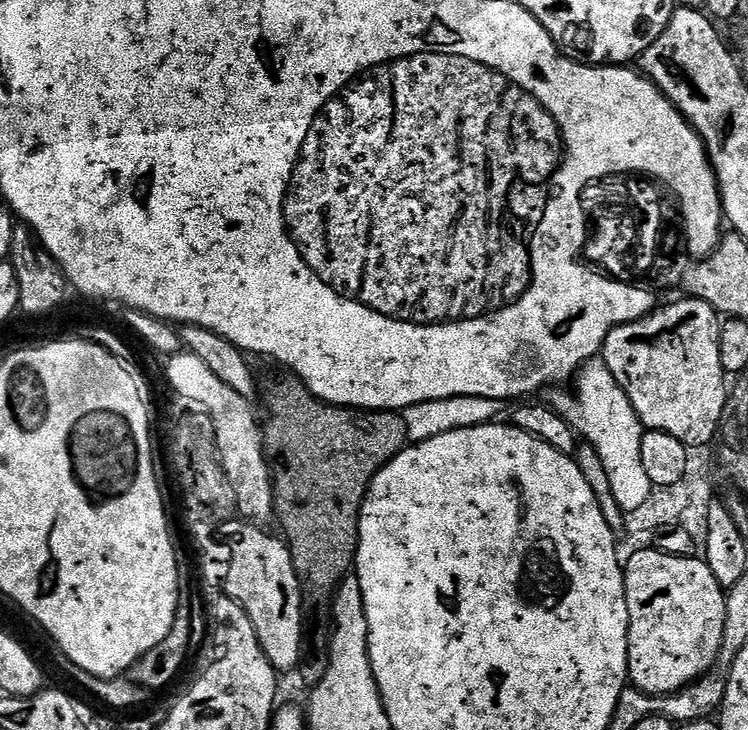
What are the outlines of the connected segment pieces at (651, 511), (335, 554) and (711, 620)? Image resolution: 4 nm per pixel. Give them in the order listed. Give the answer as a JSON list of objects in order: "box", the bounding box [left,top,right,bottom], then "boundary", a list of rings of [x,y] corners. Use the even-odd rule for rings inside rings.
[{"box":[627,447,714,541],"boundary":[[[707,447],[689,448],[686,474],[682,474],[682,478],[678,478],[678,482],[670,486],[653,488],[650,498],[646,498],[644,505],[638,506],[638,510],[627,513],[627,535],[636,536],[639,532],[654,534],[660,527],[672,526],[686,530],[696,541],[703,541],[708,535],[710,506],[714,502],[712,468],[714,472],[714,456]]]},{"box":[264,379,409,594],"boundary":[[[287,379],[274,381],[264,396],[268,403],[264,454],[272,472],[272,507],[275,519],[280,519],[279,531],[288,545],[301,585],[307,591],[309,588],[312,592],[332,594],[353,571],[360,541],[360,511],[372,479],[409,443],[406,422],[396,410],[361,410],[327,404],[313,396],[300,380]]]},{"box":[623,546,728,696],"boundary":[[[653,546],[640,548],[632,557],[627,557],[626,563],[623,565],[624,585],[626,586],[626,602],[630,610],[630,630],[628,631],[628,679],[631,687],[642,690],[651,696],[669,696],[671,692],[678,692],[682,688],[693,684],[695,680],[699,680],[705,672],[712,671],[716,659],[720,657],[720,647],[722,646],[722,638],[724,637],[724,627],[726,626],[726,606],[728,605],[728,597],[725,589],[721,588],[718,578],[714,578],[714,574],[710,570],[710,566],[704,563],[703,559],[696,556],[675,556],[674,554],[660,552]]]}]

